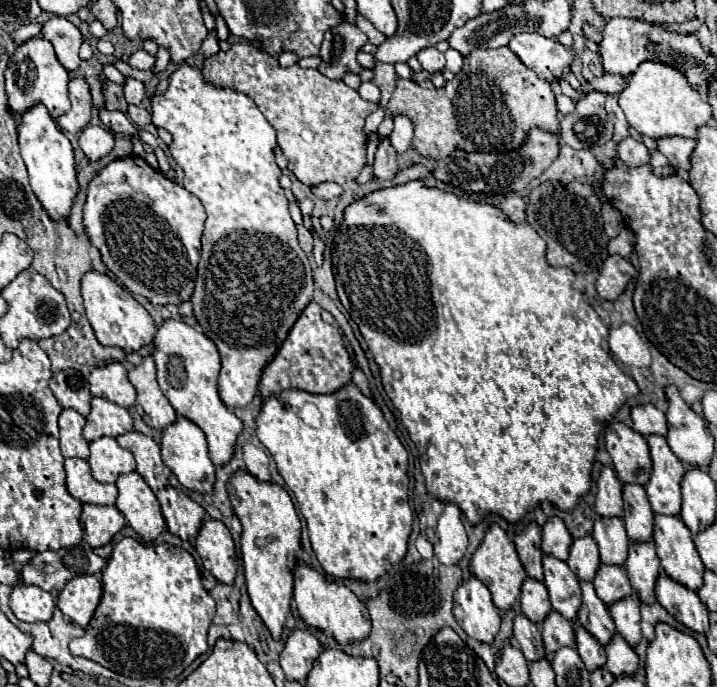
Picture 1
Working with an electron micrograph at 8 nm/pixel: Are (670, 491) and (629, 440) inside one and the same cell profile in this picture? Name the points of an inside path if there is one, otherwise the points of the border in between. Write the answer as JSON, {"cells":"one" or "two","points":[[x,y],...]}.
{"cells":"two","points":[[645,486],[649,482],[652,471],[652,459],[650,456],[649,444],[647,443],[646,438]]}

